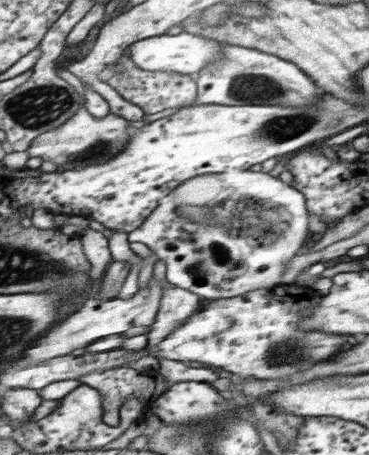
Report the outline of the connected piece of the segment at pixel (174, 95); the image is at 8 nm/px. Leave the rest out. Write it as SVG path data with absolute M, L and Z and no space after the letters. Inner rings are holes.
M125 49L120 57L114 63L105 65L103 70L99 71L97 78L102 83L109 84L115 88L123 98L137 105L144 114L155 114L161 112L165 108L177 108L191 104L198 96L197 82L195 77L185 76L171 71L148 71L139 69L134 65L134 61L130 58L130 54ZM117 66L121 68L121 72L117 70Z

